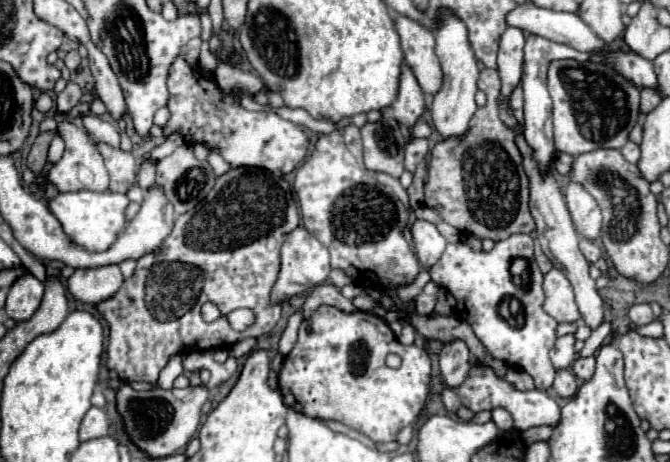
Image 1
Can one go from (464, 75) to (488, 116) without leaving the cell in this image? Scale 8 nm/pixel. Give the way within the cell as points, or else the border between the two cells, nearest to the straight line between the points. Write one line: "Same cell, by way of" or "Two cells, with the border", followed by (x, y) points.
Two cells, with the border (440, 139), (462, 137), (467, 132), (470, 120), (472, 119), (472, 116), (474, 116), (478, 108)

